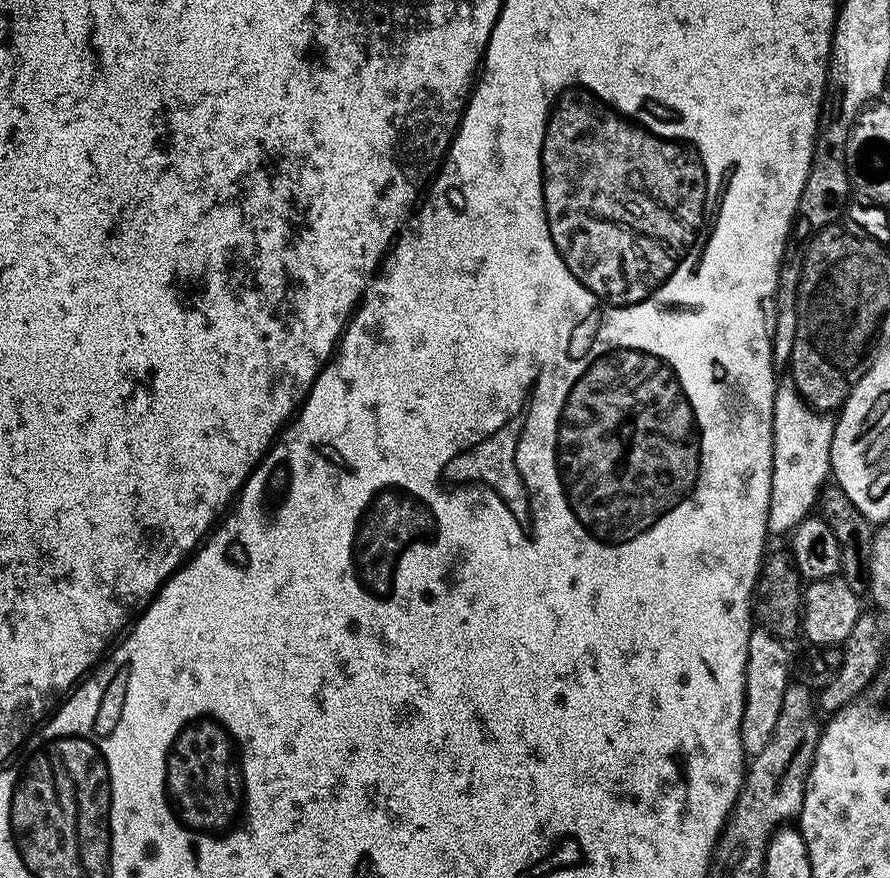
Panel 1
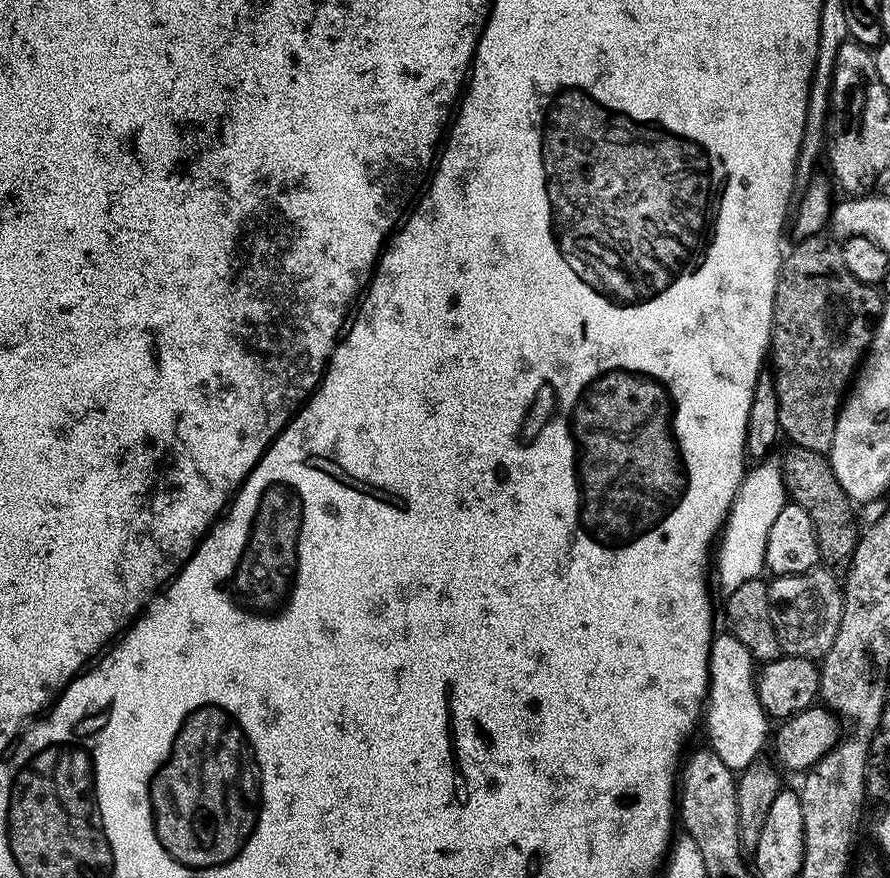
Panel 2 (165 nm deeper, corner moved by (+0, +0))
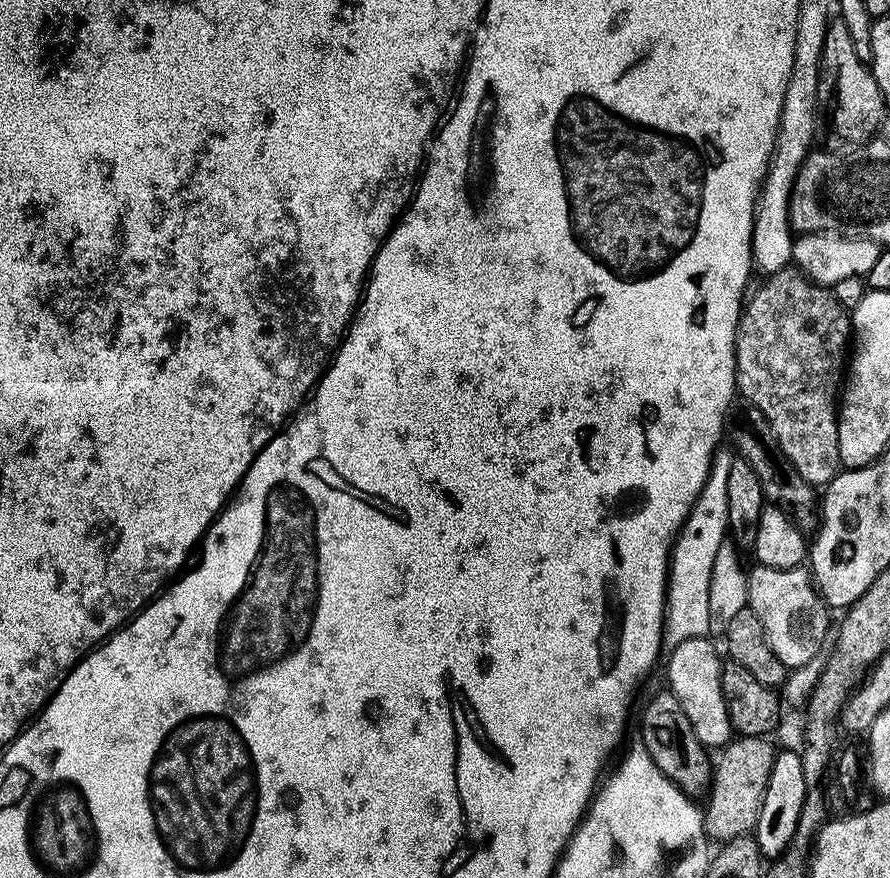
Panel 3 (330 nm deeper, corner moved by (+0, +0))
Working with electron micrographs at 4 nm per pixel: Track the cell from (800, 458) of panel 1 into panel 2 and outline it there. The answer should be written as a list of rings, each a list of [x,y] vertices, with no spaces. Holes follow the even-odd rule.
[[[775,459],[761,460],[745,471],[744,480],[738,486],[714,548],[714,580],[720,583],[721,593],[738,590],[742,582],[757,579],[765,571],[766,537],[770,534],[770,526],[782,511],[782,506],[789,500],[783,470]]]

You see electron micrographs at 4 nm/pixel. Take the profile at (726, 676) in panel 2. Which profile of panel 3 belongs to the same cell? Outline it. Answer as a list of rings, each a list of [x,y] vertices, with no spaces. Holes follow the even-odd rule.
[[[699,636],[682,642],[677,648],[671,649],[668,660],[667,687],[671,689],[675,698],[682,704],[690,725],[694,728],[698,742],[708,750],[724,748],[734,733],[731,719],[728,716],[727,702],[724,700],[720,670],[722,657],[716,653],[716,648],[711,644],[711,639]]]

